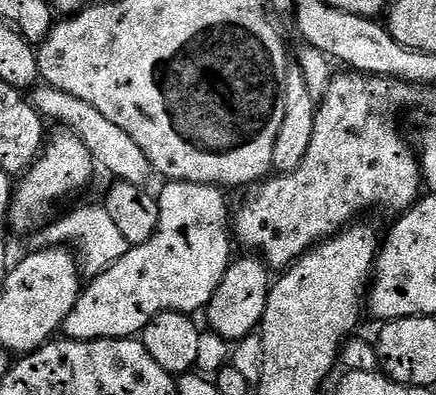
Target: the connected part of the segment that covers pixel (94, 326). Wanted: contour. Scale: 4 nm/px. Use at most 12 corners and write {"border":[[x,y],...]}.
{"border":[[165,183],[152,240],[83,285],[61,333],[134,338],[205,311],[230,266],[221,186]]}

